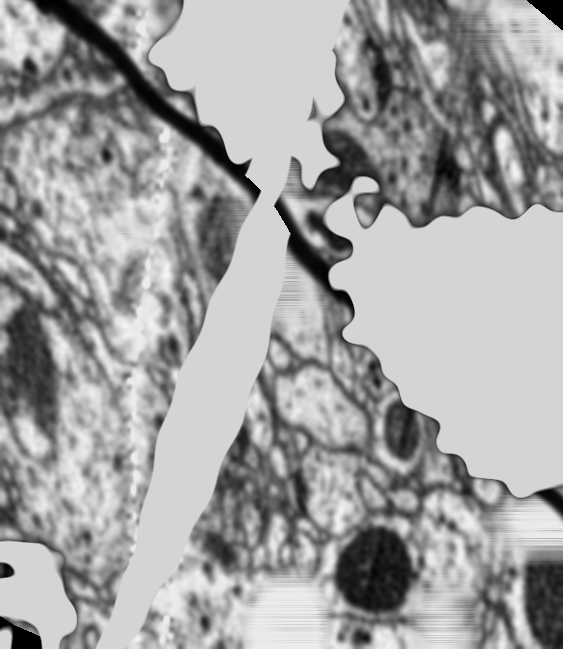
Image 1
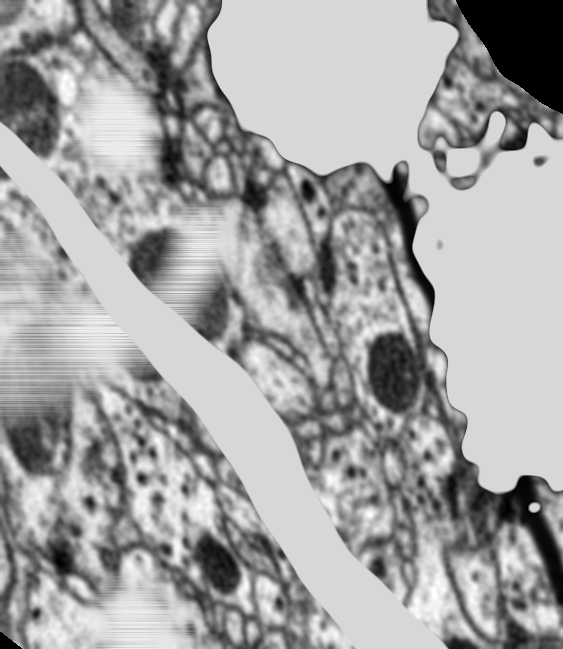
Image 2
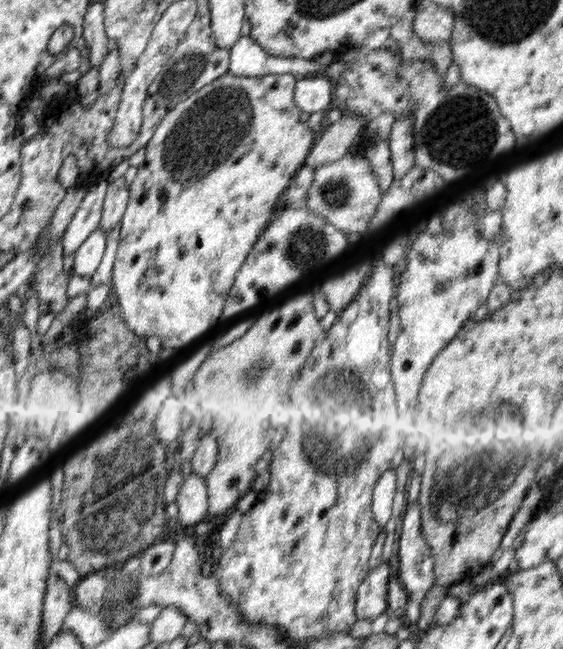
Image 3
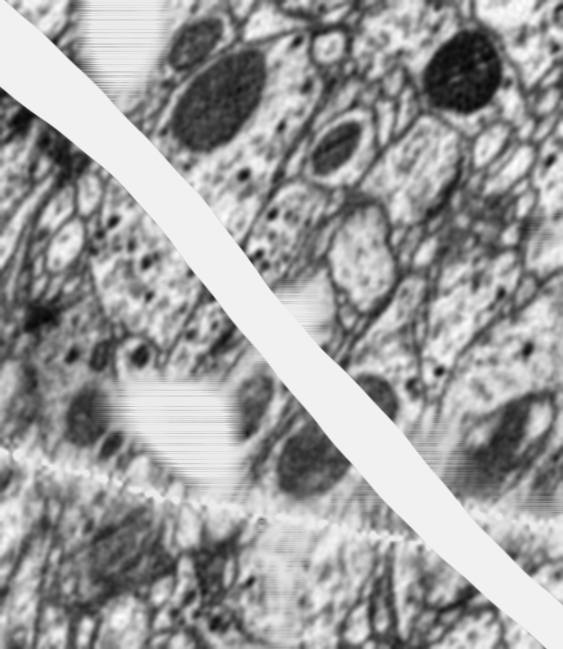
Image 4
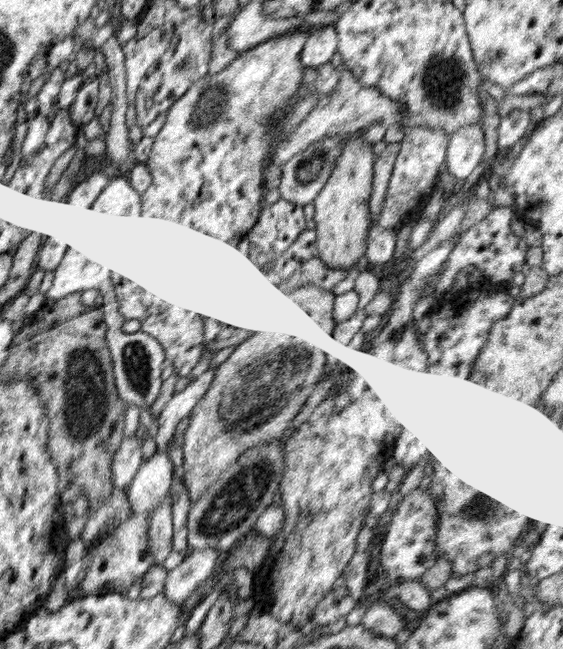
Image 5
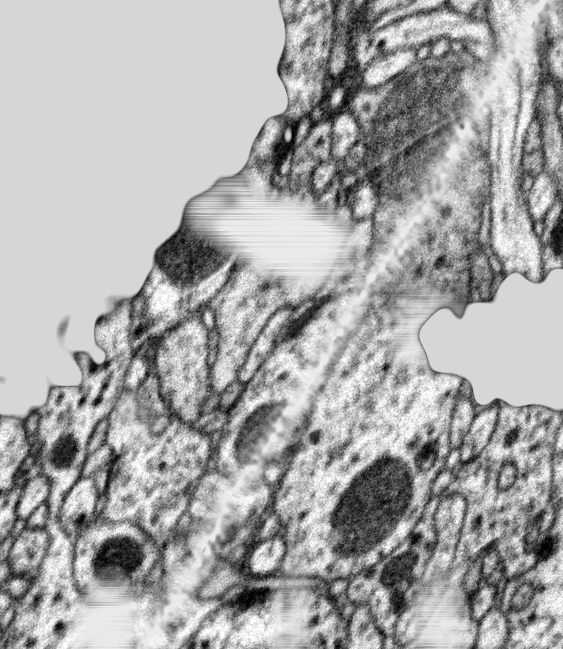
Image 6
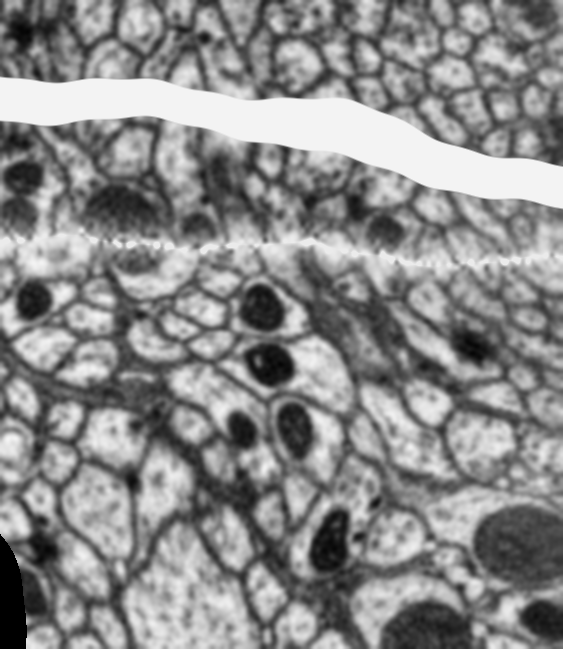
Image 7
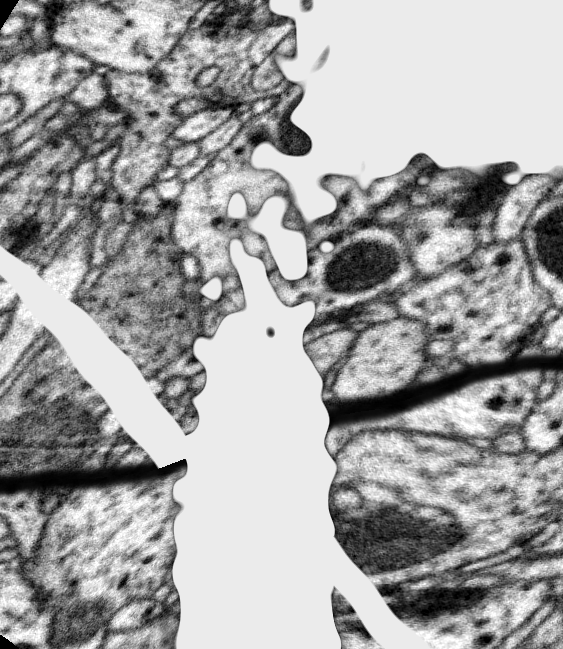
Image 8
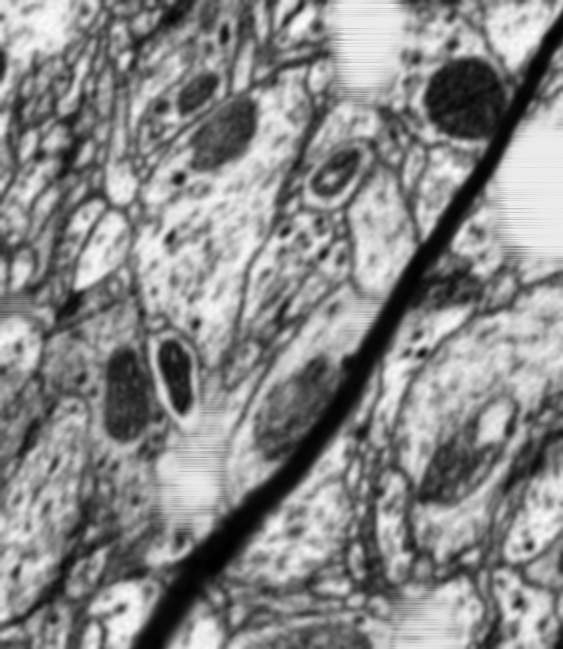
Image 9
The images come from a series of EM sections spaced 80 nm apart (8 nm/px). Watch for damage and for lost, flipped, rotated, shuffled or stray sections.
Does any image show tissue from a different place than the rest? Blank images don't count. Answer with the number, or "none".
7

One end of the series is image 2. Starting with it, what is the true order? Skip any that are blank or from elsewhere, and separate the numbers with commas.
2, 6, 8, 3, 4, 1, 9, 5

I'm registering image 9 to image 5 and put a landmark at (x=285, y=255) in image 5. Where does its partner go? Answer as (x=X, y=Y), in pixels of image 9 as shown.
(x=302, y=278)

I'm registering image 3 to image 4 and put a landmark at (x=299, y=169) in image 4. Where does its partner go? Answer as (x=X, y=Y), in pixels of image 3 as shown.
(x=295, y=206)

